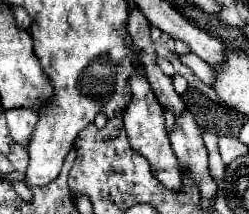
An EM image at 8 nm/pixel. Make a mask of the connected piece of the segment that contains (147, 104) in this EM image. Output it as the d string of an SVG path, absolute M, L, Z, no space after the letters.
M138 73L136 77L132 77L130 81L130 91L132 91L132 99L128 103L128 109L124 111L124 129L128 135L128 141L132 145L134 151L138 151L152 167L154 177L168 189L176 189L182 191L182 177L180 177L180 167L176 165L176 155L172 153L170 147L170 139L164 127L164 111L160 109L152 87L148 85L146 75Z

